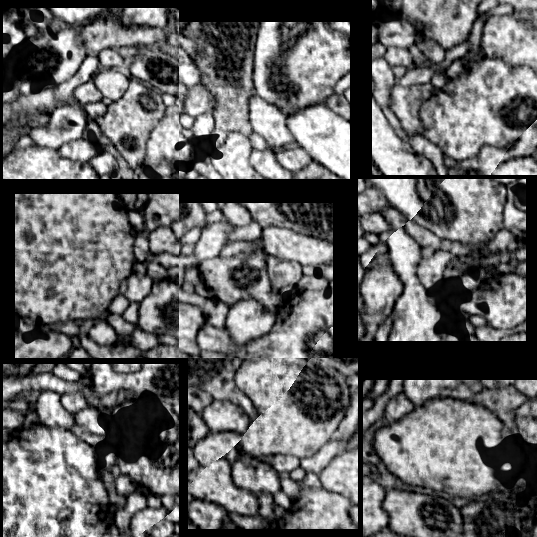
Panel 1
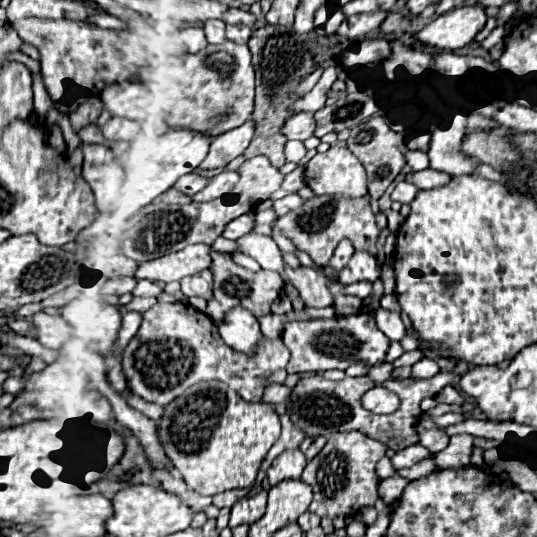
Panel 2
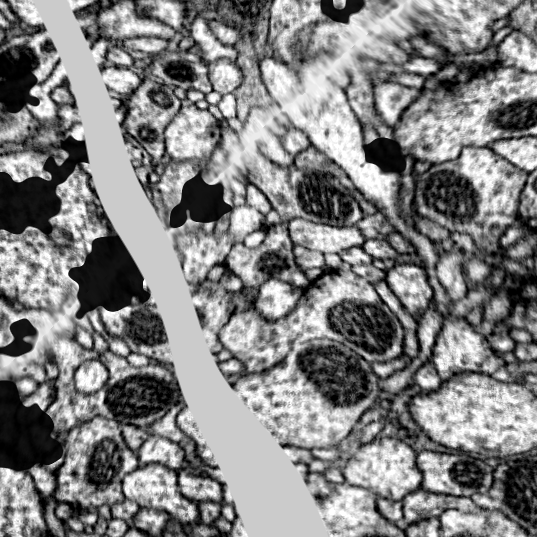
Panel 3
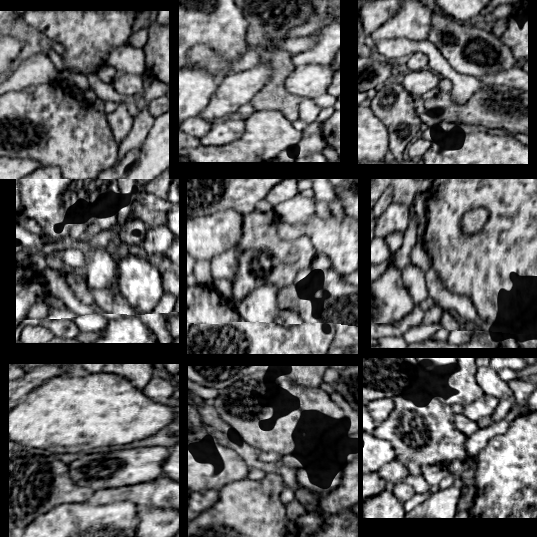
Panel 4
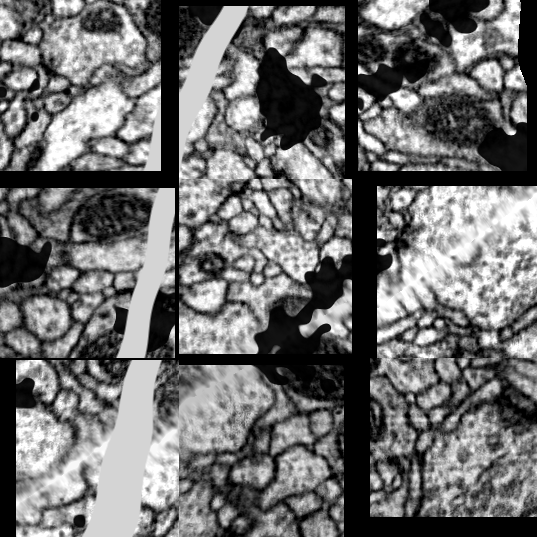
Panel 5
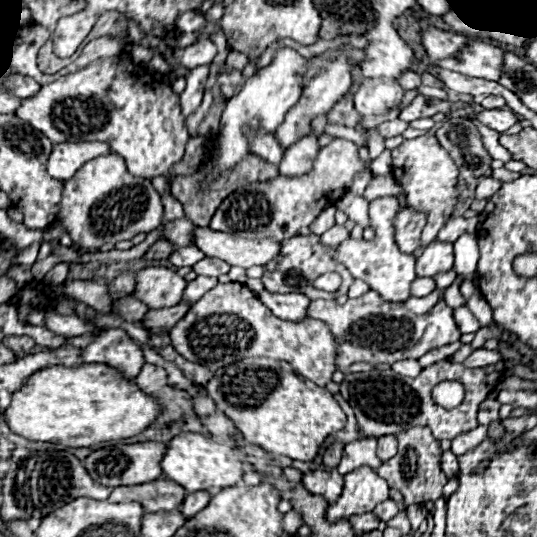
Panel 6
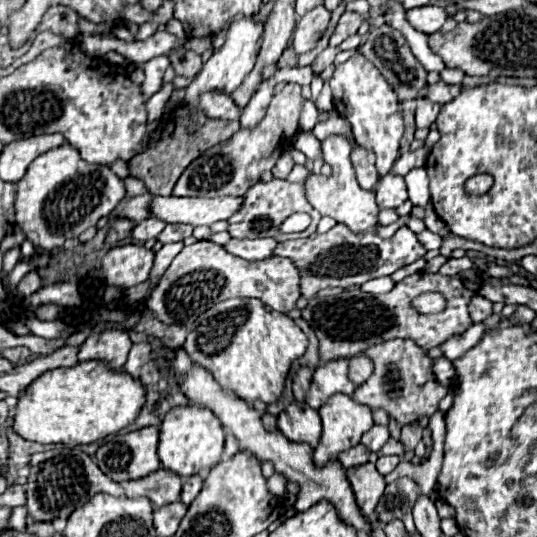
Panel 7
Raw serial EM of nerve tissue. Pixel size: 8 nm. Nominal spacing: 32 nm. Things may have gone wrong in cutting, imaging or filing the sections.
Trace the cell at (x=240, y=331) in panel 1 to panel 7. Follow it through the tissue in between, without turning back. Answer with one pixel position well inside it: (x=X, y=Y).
(x=256, y=250)

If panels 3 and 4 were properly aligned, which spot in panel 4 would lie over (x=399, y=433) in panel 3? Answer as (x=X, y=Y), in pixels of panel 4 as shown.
(x=192, y=437)

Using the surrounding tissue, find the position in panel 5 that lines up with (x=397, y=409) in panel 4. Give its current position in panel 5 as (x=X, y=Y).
(x=336, y=422)

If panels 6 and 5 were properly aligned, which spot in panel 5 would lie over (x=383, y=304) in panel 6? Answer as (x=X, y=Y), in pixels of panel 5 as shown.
(x=294, y=283)

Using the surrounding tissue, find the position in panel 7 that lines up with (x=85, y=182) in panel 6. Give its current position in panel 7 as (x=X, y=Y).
(x=36, y=178)

